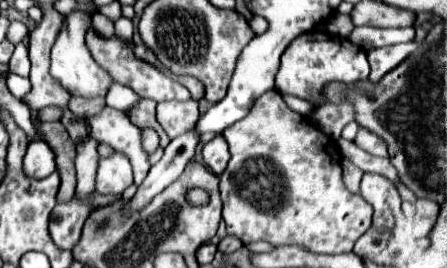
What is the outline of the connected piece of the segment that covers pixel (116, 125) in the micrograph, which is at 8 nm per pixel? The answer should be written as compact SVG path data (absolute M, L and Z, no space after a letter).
M105 107L99 115L87 119L87 133L99 143L107 143L113 149L123 151L133 165L135 185L143 183L143 177L151 169L151 155L145 153L141 145L141 129L135 127L123 111Z

